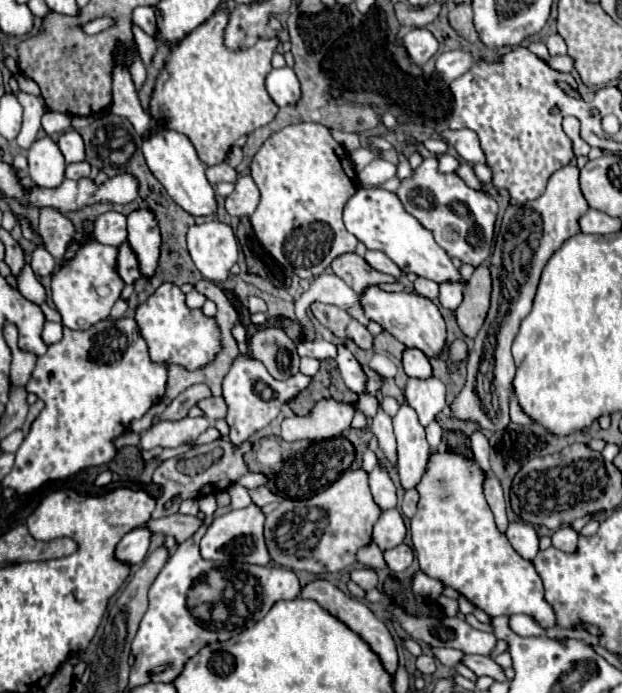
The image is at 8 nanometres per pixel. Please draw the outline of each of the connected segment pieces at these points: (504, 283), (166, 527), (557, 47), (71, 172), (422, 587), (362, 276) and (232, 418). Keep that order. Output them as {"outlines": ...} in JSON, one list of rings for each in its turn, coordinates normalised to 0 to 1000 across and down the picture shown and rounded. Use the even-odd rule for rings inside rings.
{"outlines":[[[[921,237],[905,240],[883,257],[873,283],[815,300],[802,332],[802,346],[796,346],[796,361],[789,369],[789,447],[780,459],[777,473],[764,485],[764,499],[751,519],[748,560],[725,586],[732,603],[760,606],[786,623],[809,620],[818,612],[818,574],[825,571],[822,551],[828,543],[828,525],[822,514],[825,485],[831,482],[838,462],[850,453],[879,375],[912,343],[934,335],[931,315],[944,303],[947,294],[931,271],[931,242]]],[[[275,742],[268,747],[256,747],[256,750],[236,750],[230,756],[230,762],[243,765],[246,771],[265,771],[265,773],[278,773],[285,779],[285,785],[291,785],[294,779],[301,779],[304,773],[310,773],[320,762],[323,750],[314,745],[301,745],[301,742]]],[[[899,49],[883,52],[876,63],[879,63],[879,69],[883,69],[883,78],[886,78],[886,81],[905,81],[905,78],[912,78],[908,61],[902,58],[902,52],[899,52]]],[[[124,234],[124,237],[111,237],[105,242],[105,257],[117,257],[117,260],[127,260],[127,257],[137,257],[143,254],[143,245],[146,240],[140,234]]],[[[670,823],[664,831],[661,831],[661,848],[667,857],[680,860],[680,863],[706,863],[709,860],[709,851],[712,851],[712,843],[683,831],[677,823]]],[[[561,364],[548,367],[532,378],[532,390],[555,404],[574,424],[580,424],[593,410],[616,410],[616,407],[635,407],[632,398],[622,398],[616,392],[600,390],[577,367]]],[[[404,514],[378,517],[371,534],[365,537],[365,543],[359,548],[359,571],[362,571],[365,586],[368,586],[368,597],[365,597],[365,612],[371,618],[368,635],[375,641],[387,641],[404,626],[426,618],[436,606],[442,606],[442,600],[449,597],[449,589],[468,571],[474,571],[481,563],[487,563],[494,557],[494,551],[500,551],[500,545],[487,543],[482,537],[468,543],[465,548],[442,548],[426,534],[426,528],[413,519],[407,519]]]]}

